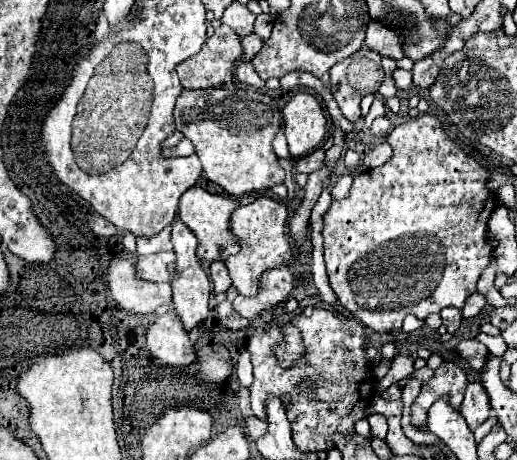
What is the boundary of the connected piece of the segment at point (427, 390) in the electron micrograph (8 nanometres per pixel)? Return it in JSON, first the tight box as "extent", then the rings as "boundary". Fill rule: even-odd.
{"extent":[411,363,467,425],"boundary":[[[441,363],[439,369],[435,371],[433,379],[427,381],[421,387],[419,397],[411,405],[411,423],[413,425],[425,425],[429,407],[437,399],[441,399],[443,395],[447,395],[451,405],[455,409],[459,409],[459,405],[463,401],[465,387],[467,387],[467,375],[465,375],[465,371],[461,367],[457,367],[455,363]]]}

